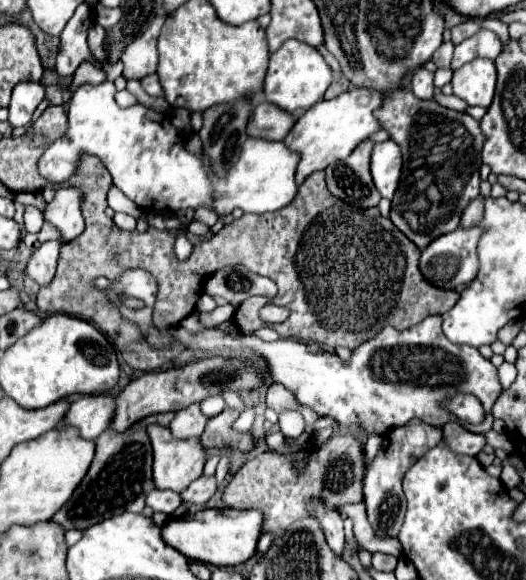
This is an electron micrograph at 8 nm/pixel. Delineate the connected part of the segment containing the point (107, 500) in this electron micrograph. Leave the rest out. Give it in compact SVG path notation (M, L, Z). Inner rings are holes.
M173 412L167 414L153 414L149 418L143 418L135 422L129 430L125 432L115 432L115 430L105 430L97 438L97 450L93 464L87 472L87 476L81 480L77 490L73 492L73 498L69 504L65 504L53 520L61 524L65 530L69 528L79 528L85 530L97 522L103 522L107 518L113 518L123 512L143 512L145 506L145 494L153 490L151 482L151 442L147 436L147 426L149 424L159 424L159 426L169 426L169 422L175 418Z

